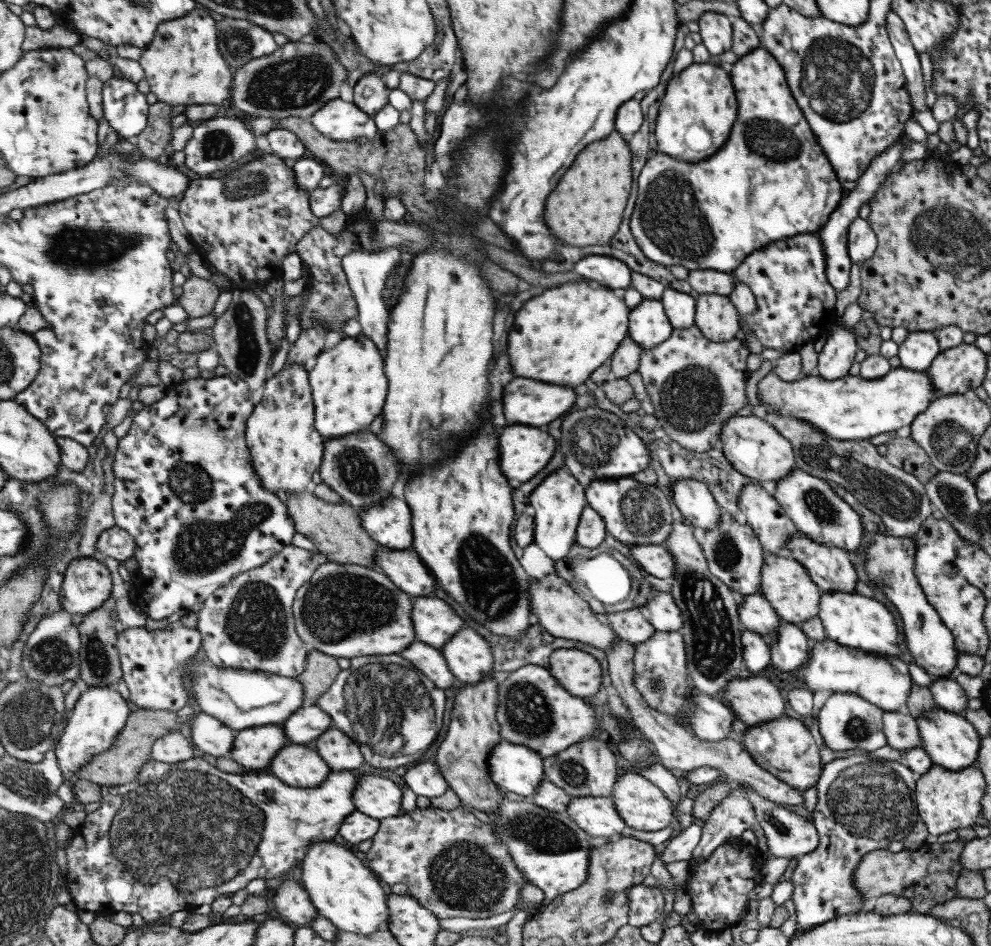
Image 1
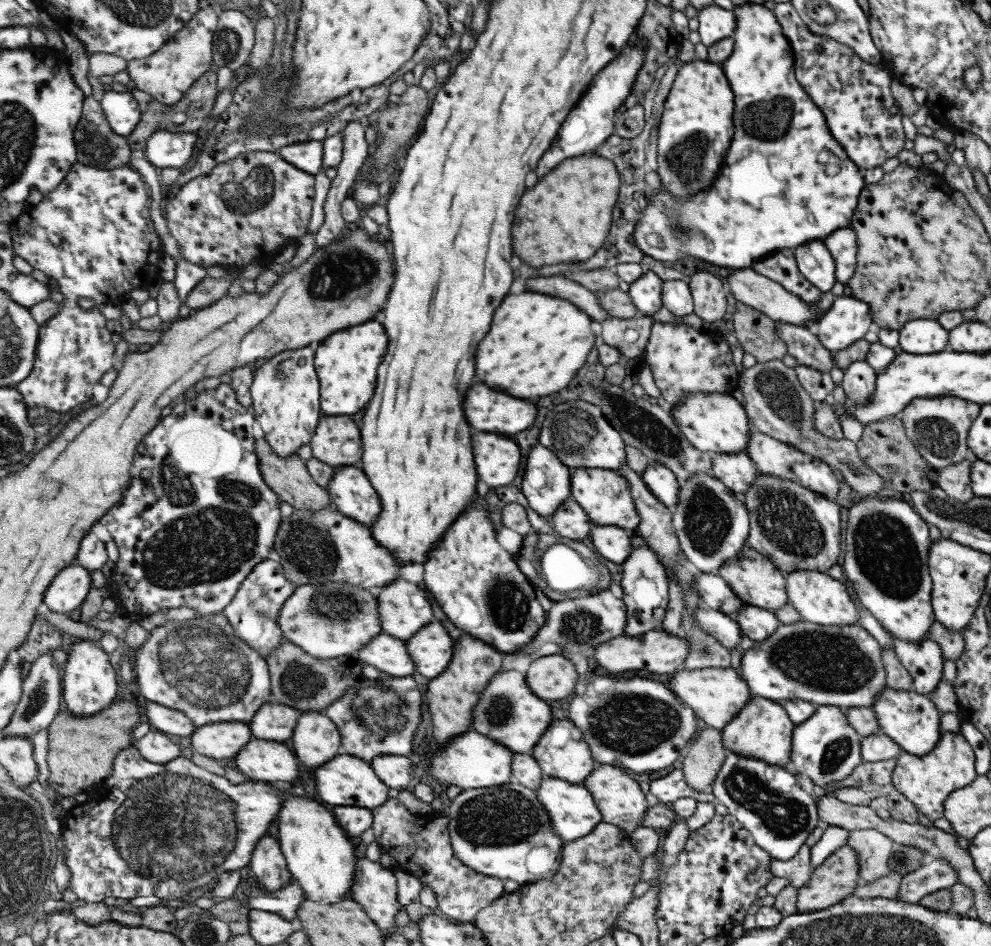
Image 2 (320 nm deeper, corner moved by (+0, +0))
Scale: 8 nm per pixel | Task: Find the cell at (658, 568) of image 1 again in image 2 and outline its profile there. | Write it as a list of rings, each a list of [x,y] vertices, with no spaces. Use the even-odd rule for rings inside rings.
[[[591,523],[587,537],[590,539],[593,548],[595,548],[595,554],[597,556],[603,557],[604,559],[620,565],[627,558],[627,556],[629,556],[629,551],[631,550],[630,534],[631,531],[619,528],[618,526],[601,526],[595,523]]]

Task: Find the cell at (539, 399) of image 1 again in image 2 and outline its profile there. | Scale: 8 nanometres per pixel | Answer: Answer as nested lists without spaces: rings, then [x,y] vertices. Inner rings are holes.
[[[475,384],[467,390],[467,398],[463,398],[463,414],[475,430],[515,436],[515,432],[533,424],[535,406],[493,392],[485,384]]]

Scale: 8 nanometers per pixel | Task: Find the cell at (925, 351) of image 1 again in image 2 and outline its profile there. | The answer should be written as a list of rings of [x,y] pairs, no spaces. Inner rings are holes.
[[[918,318],[898,330],[898,346],[907,354],[935,354],[947,349],[948,332],[936,321]]]

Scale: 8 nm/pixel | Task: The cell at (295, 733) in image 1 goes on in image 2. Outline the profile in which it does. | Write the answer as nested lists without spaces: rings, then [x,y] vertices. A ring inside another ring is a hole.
[[[274,701],[267,702],[251,721],[253,738],[285,742],[292,738],[302,711]]]

